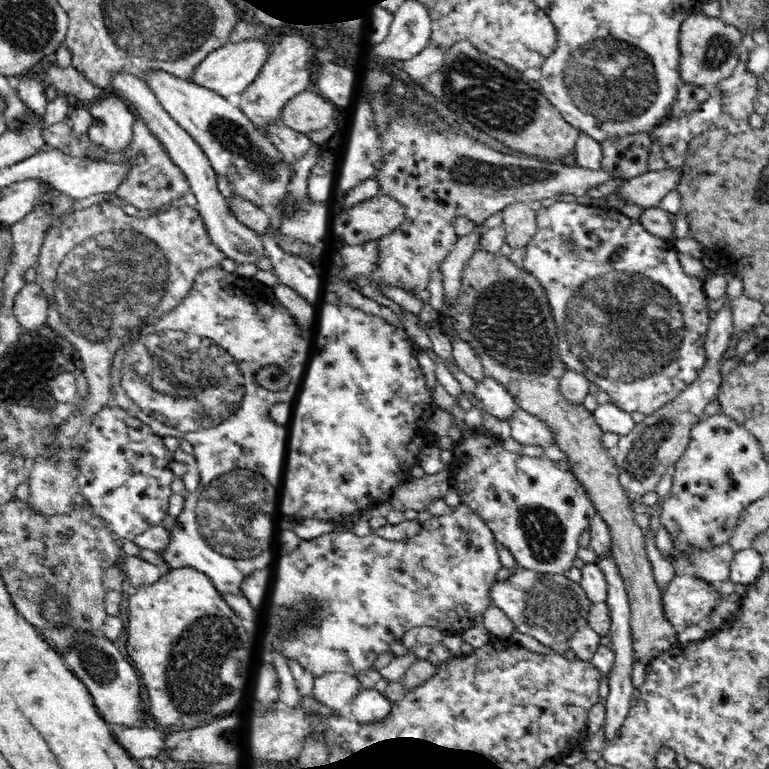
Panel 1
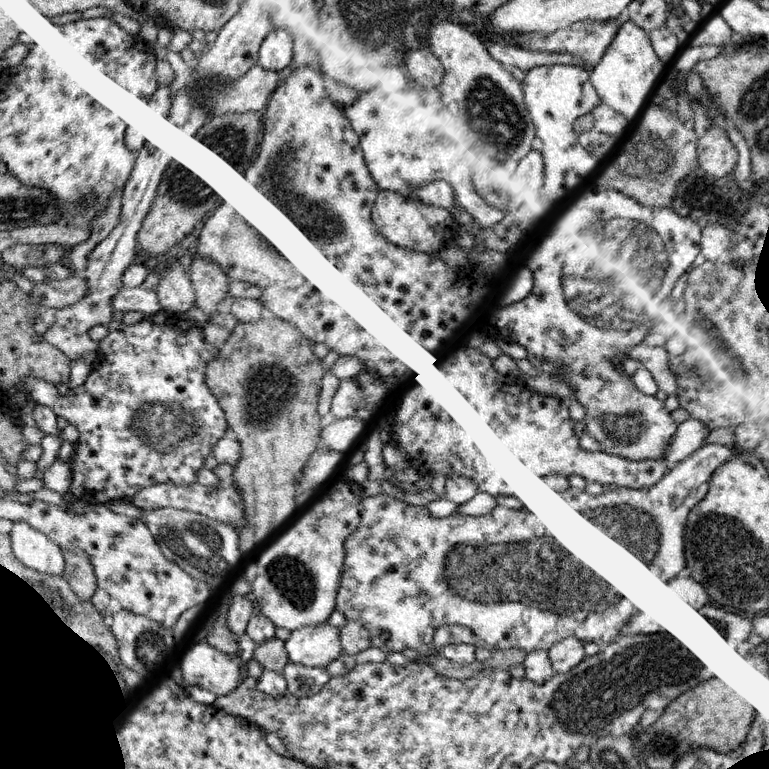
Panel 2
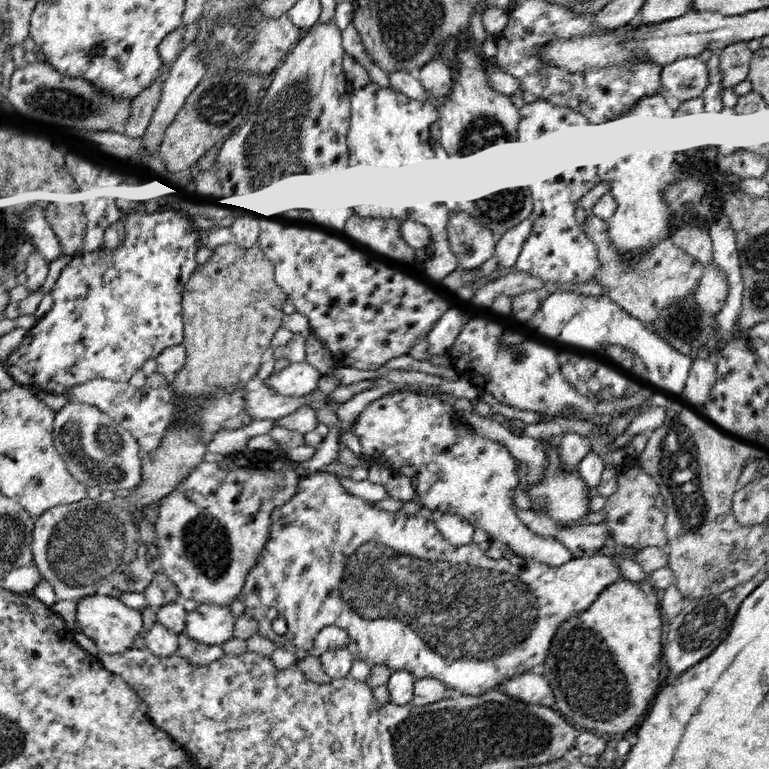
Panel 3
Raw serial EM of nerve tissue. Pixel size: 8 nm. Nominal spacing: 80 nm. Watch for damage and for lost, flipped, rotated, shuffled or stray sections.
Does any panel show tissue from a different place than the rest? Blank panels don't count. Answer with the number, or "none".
none

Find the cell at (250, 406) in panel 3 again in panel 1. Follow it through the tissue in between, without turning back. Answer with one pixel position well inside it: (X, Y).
(527, 430)

